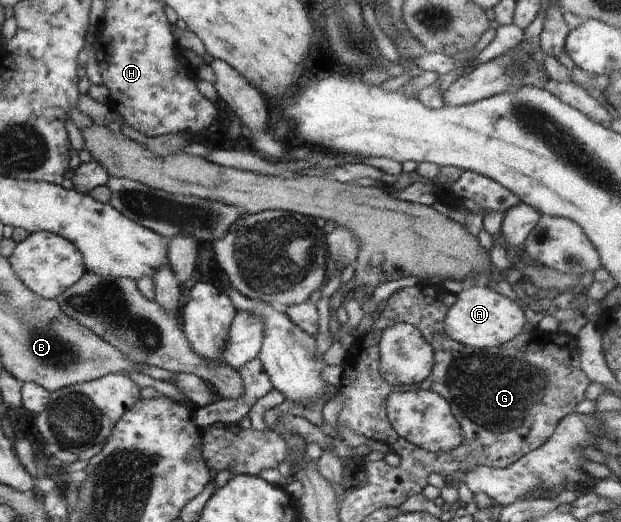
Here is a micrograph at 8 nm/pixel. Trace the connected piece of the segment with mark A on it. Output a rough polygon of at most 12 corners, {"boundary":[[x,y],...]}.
{"boundary":[[468,284],[445,332],[480,349],[502,346],[526,325],[520,302]]}

